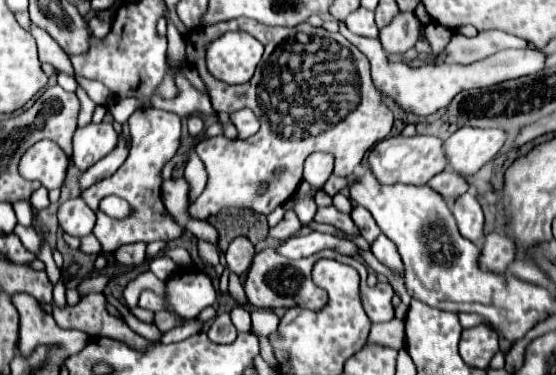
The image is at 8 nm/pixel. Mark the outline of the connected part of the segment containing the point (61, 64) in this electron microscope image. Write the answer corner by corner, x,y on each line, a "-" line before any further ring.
33,22
29,26
29,32
31,32
31,36
37,42
39,60
41,62
51,64
57,72
63,72
63,74
69,74
69,76
75,74
73,68
71,68
71,60
67,60
67,54
61,50
61,46
47,32
43,32
41,28
37,28

